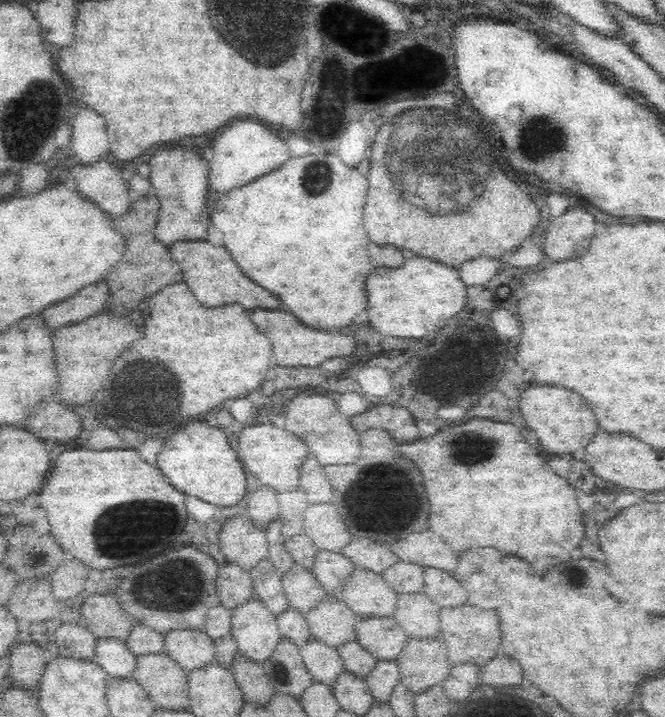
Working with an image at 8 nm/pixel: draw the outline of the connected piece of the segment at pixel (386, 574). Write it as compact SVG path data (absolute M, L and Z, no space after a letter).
M396 562L380 574L396 592L422 592L424 576L422 576L422 568L416 564Z

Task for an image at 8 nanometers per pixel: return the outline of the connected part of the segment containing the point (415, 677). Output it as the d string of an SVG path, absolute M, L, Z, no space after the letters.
M436 638L408 640L402 654L396 658L396 664L400 672L399 682L415 694L440 684L450 670L446 646Z

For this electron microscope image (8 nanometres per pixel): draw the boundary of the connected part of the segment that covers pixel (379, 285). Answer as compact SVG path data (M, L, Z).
M410 258L400 268L372 268L364 280L364 292L368 324L382 336L400 338L422 338L436 332L450 316L460 312L466 300L456 270L426 258Z

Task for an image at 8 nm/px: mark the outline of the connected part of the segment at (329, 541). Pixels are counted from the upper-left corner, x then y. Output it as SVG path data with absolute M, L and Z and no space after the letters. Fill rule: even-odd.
M310 504L304 512L302 532L312 540L318 551L337 553L354 536L346 530L346 524L332 504Z

